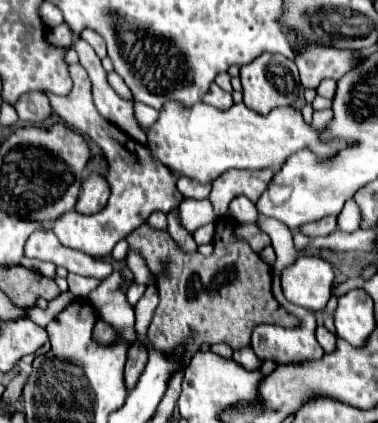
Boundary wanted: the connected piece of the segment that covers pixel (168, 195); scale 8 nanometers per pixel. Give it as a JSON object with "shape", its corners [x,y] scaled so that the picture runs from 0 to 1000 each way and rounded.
{"shape":[[[188,151],[183,165],[188,165],[188,184],[193,184],[188,222],[177,222],[177,227],[124,222],[124,227],[135,236],[146,270],[161,279],[161,288],[172,298],[235,322],[272,355],[278,378],[283,378],[278,426],[294,440],[294,463],[288,463],[283,487],[246,511],[220,511],[204,501],[167,506],[156,520],[140,525],[140,548],[167,572],[167,582],[214,591],[246,610],[278,610],[278,605],[294,605],[294,596],[315,567],[336,563],[405,501],[447,506],[452,496],[463,496],[479,478],[479,459],[463,440],[463,426],[458,430],[447,426],[442,392],[421,392],[421,383],[399,383],[399,374],[389,374],[384,345],[336,326],[336,317],[325,317],[320,307],[304,307],[304,298],[294,298],[294,288],[267,279],[267,270],[251,260],[251,246],[241,236],[241,194],[235,194],[220,156]]]}

